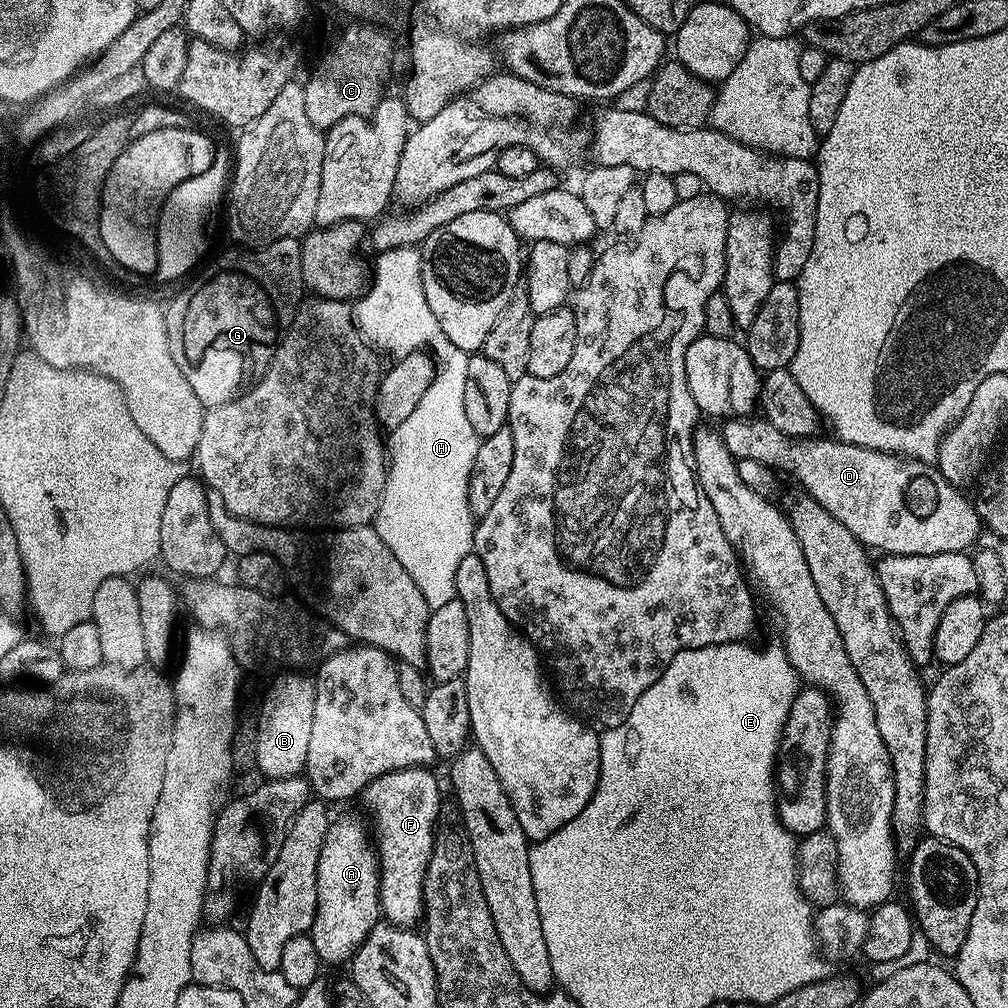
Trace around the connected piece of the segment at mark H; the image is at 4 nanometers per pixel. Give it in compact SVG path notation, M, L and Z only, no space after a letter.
M425 396L418 410L391 436L388 485L374 527L414 578L429 609L435 610L457 599L458 566L474 552L478 520L472 514L468 491L482 437L470 424L466 400L428 400Z

